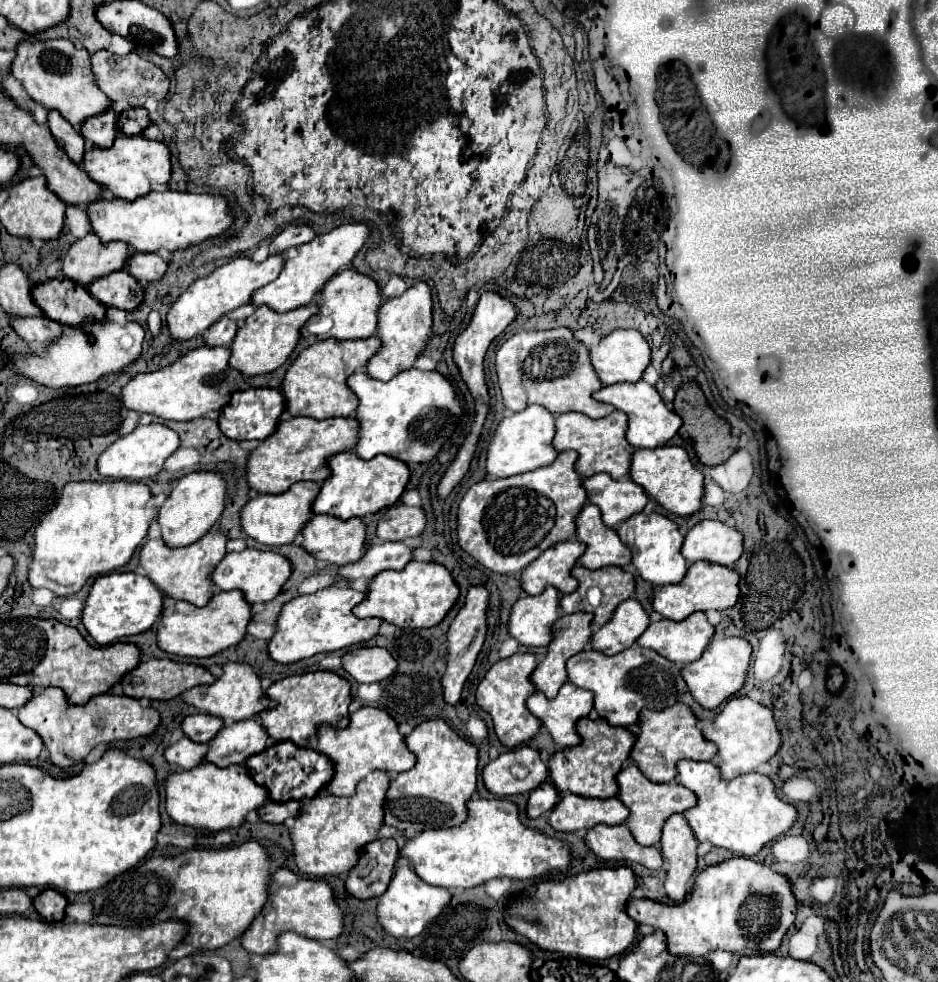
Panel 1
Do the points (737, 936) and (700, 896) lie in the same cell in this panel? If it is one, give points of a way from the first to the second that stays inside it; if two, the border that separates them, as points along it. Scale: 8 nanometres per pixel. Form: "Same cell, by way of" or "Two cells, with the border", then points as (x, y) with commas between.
Same cell, by way of (726, 926)

